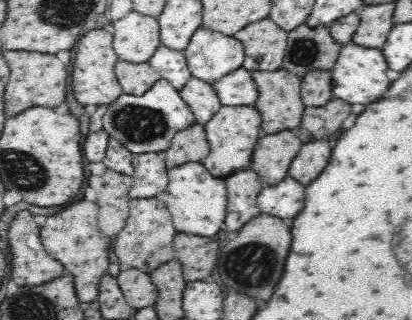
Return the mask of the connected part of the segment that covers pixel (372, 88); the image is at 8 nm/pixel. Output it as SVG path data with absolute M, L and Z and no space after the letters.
M353 42L346 43L339 51L335 66L333 66L333 94L337 98L343 98L349 104L369 104L383 96L383 92L389 88L387 78L387 62L383 54L375 48L363 48Z

